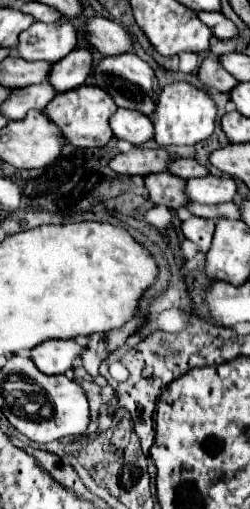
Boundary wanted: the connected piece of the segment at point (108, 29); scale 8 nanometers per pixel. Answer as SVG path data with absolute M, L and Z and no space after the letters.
M105 17L85 19L85 37L101 55L117 55L131 51L131 35L117 21Z

